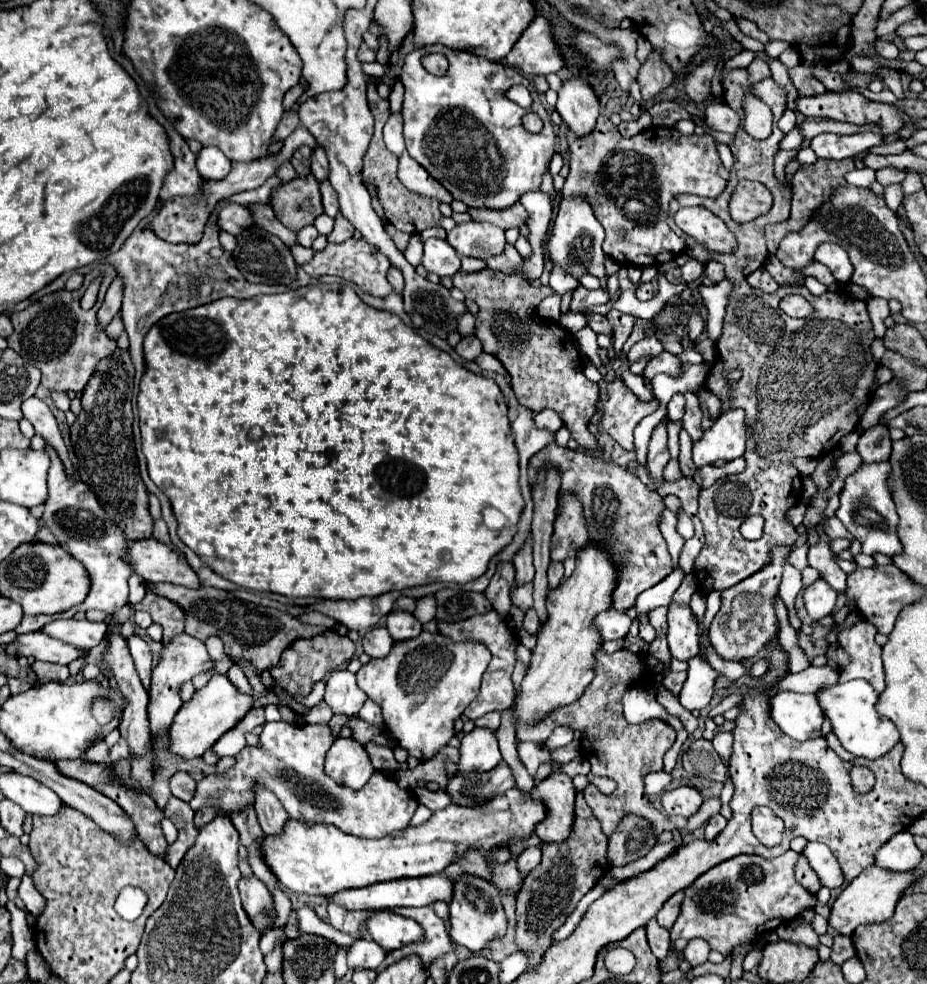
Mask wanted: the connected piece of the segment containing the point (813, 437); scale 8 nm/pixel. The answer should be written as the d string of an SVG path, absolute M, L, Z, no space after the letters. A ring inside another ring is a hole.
M735 69L731 71L725 79L723 79L723 97L727 101L727 105L731 109L735 109L737 113L743 111L743 99L745 93L753 93L755 97L759 97L763 103L767 103L771 107L773 113L773 133L771 137L767 137L765 141L761 139L753 139L749 133L745 133L743 127L739 127L739 131L735 133L735 141L731 143L731 151L735 157L735 165L731 169L731 177L729 177L729 185L725 187L725 191L717 197L717 199L705 199L705 197L695 197L695 195L679 195L671 201L671 213L675 213L677 209L681 209L683 205L703 205L707 207L711 213L715 213L717 217L721 217L725 221L727 227L731 227L731 231L737 235L737 251L733 251L733 255L709 255L709 251L705 251L705 247L701 247L699 243L695 243L693 239L687 239L687 253L697 257L701 263L707 263L709 259L719 259L725 265L725 273L727 277L731 277L735 281L735 293L731 295L729 303L727 303L727 315L723 321L723 331L721 337L717 341L717 353L719 359L715 361L715 365L709 371L707 377L707 389L719 397L721 401L721 411L727 411L729 407L737 407L743 409L747 415L747 425L749 425L749 441L747 441L747 451L745 451L745 461L747 467L743 473L739 475L725 475L721 479L717 479L711 487L701 489L699 491L699 519L703 523L705 529L705 547L701 549L699 557L695 559L695 575L701 583L701 595L709 595L715 589L727 589L733 583L731 581L741 581L741 575L753 575L755 571L759 571L765 563L769 563L769 549L771 545L793 545L799 535L795 531L795 527L785 519L787 511L791 507L795 507L801 499L801 479L795 467L791 467L791 459L793 457L819 457L825 453L831 453L839 447L841 437L845 437L847 433L851 433L865 409L871 403L873 397L873 385L875 385L875 373L881 367L873 355L871 355L871 341L875 339L873 335L873 325L871 319L867 315L867 307L865 301L853 299L851 293L841 291L827 291L819 297L815 297L813 293L809 293L805 287L787 287L787 289L779 289L783 291L783 297L787 293L799 293L803 295L813 307L815 313L813 317L807 319L791 319L789 315L785 315L779 309L779 295L767 295L763 291L751 289L747 285L747 275L755 269L759 269L764 265L769 253L765 247L765 225L767 223L777 223L777 221L785 221L789 217L789 207L791 207L791 189L783 189L775 175L773 175L773 159L777 153L777 145L779 141L785 137L785 133L777 127L779 117L783 115L783 111L787 109L787 89L783 89L779 83L775 81L759 81L755 85L751 85L749 81L749 71L747 69ZM731 179L755 179L761 181L771 193L773 193L773 207L767 215L761 215L749 223L735 223L729 215L729 201L731 201ZM735 369L743 371L743 377L739 381L729 383L727 375ZM751 515L761 515L765 517L765 537L761 537L759 541L747 541L741 537L739 533L739 525L745 517Z

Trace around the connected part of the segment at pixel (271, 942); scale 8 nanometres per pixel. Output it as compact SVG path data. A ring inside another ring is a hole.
M285 925L279 927L279 929L271 929L271 931L267 931L267 935L263 935L261 941L259 941L261 953L263 953L263 955L271 953L271 951L275 949L275 945L277 945L277 941L279 941L281 937L285 937Z

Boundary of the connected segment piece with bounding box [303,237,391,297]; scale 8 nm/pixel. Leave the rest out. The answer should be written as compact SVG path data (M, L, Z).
M351 237L339 245L329 243L323 251L315 253L313 261L303 265L305 273L311 277L321 277L321 275L337 275L343 277L345 281L353 281L361 291L373 295L373 297L387 297L391 293L391 285L387 283L387 271L389 271L389 261L383 255L377 255L371 245L365 239Z

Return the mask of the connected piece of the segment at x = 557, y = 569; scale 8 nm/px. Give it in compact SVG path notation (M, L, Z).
M551 561L547 577L549 577L549 587L555 589L555 587L561 583L561 579L563 579L563 563L559 563L559 561Z

